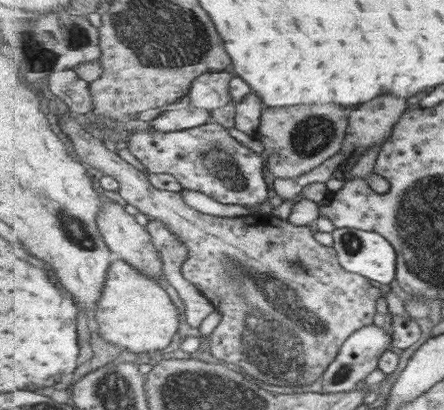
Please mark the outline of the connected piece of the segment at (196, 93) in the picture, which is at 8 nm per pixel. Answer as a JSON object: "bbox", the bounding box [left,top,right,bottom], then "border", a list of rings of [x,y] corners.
{"bbox":[189,71,236,108],"border":[[[208,71],[193,82],[189,92],[191,104],[198,108],[222,108],[233,100],[231,80],[236,74],[225,71]]]}

